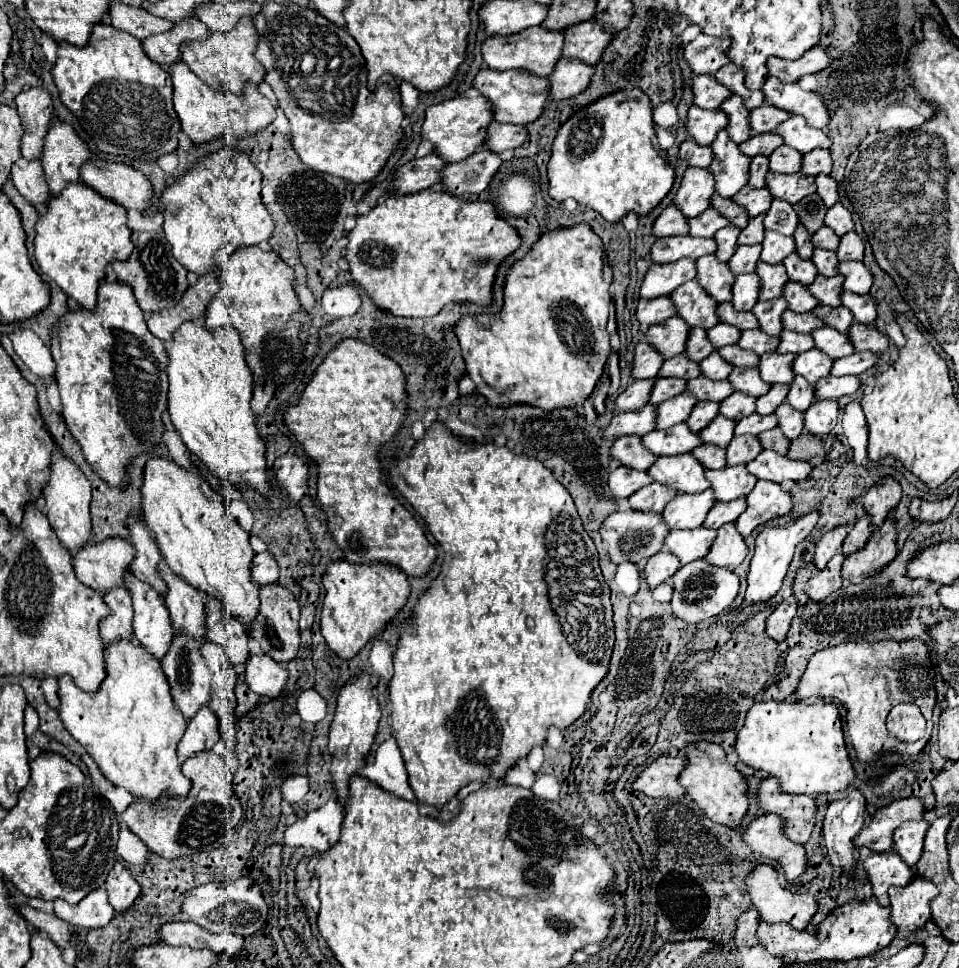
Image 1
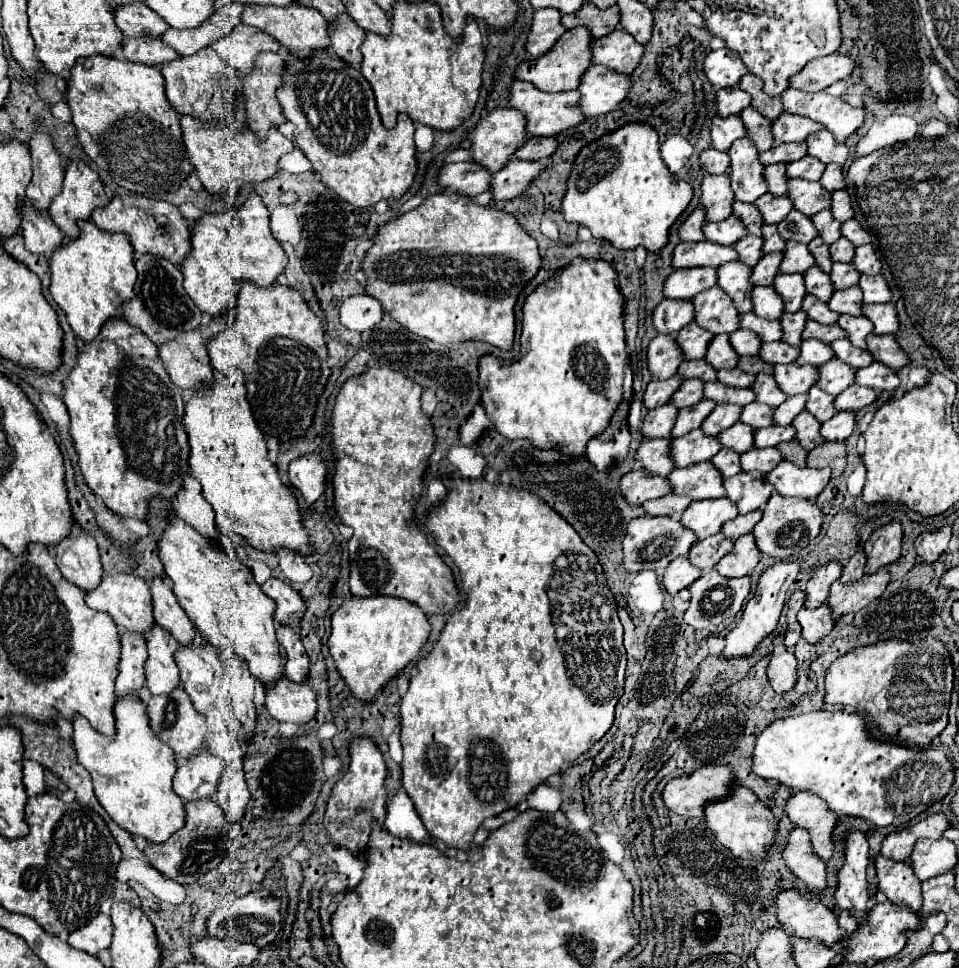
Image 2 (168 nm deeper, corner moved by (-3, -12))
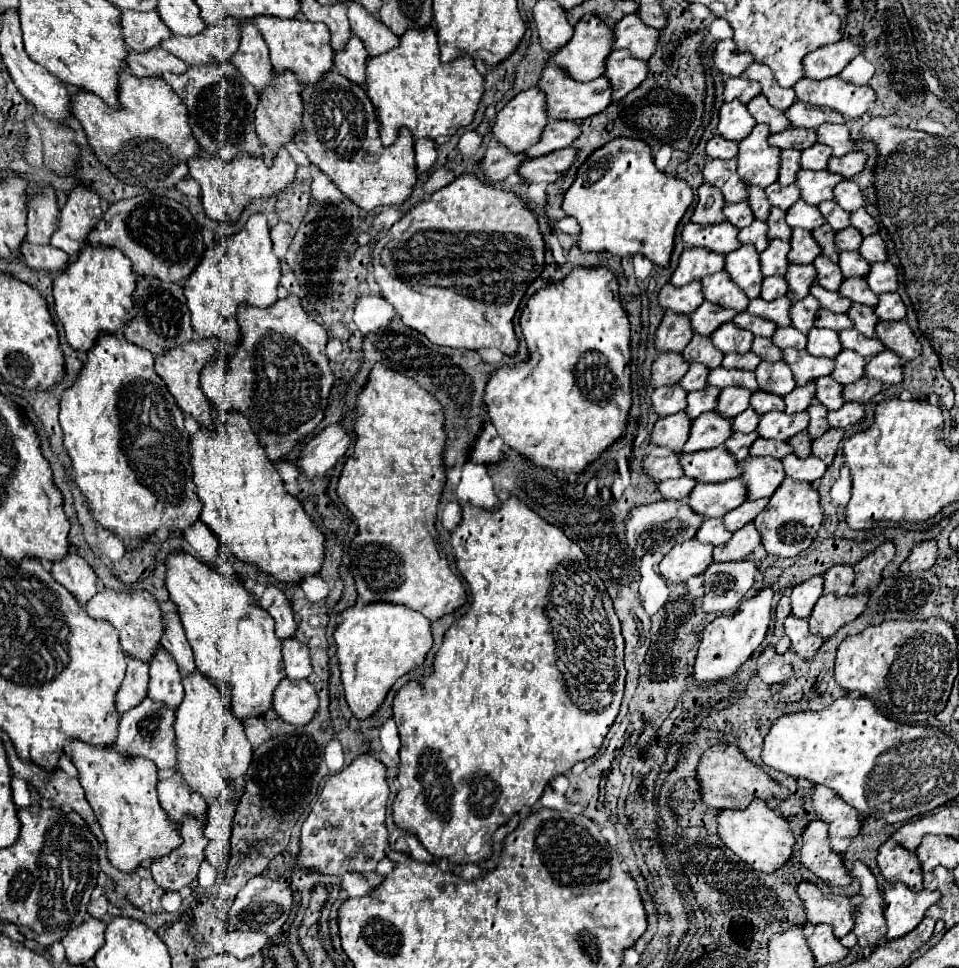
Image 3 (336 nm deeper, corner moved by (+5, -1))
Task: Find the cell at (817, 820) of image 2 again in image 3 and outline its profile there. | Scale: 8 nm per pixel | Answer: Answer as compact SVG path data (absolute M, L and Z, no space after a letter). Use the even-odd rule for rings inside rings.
M814 785L812 793L812 811L820 821L828 825L828 841L832 851L846 851L850 841L860 829L860 815L856 809L846 805L834 791L824 785Z

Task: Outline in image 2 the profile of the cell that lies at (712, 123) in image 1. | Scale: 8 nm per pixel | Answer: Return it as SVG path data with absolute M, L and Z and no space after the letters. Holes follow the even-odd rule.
M716 116L712 120L710 136L712 136L712 148L726 152L734 140L746 136L746 128L738 116L728 116L728 118Z

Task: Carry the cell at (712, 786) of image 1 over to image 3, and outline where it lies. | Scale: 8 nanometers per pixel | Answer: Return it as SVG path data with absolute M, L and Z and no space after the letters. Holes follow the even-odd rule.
M754 799L746 809L720 809L716 815L718 835L726 847L730 847L752 869L770 873L782 867L792 855L794 835L784 817L776 815L762 799Z

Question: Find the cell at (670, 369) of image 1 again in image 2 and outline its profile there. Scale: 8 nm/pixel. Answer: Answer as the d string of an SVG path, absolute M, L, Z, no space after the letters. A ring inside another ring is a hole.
M704 358L700 360L684 360L678 368L678 374L684 378L700 378L704 382L714 382L716 380L716 368L708 364Z

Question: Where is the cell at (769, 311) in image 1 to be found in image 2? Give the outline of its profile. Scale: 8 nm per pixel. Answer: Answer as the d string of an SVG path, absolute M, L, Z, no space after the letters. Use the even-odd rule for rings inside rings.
M786 312L780 322L782 322L782 328L784 328L784 338L782 342L788 342L792 346L800 346L802 344L802 332L804 332L804 324L806 324L808 316L804 316L804 312L796 312L796 314L790 314Z

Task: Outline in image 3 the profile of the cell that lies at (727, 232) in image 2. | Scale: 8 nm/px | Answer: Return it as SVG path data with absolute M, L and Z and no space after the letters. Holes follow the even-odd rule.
M740 201L736 205L724 205L722 209L724 217L728 223L732 223L736 229L742 229L742 227L748 227L754 217L752 217L752 211L748 209L748 203L746 201Z

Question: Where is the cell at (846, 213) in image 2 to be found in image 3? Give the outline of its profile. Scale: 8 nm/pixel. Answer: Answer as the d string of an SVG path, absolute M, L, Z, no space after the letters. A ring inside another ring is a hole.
M844 179L834 187L834 201L844 211L856 211L864 205L864 197L860 193L860 187L850 179Z

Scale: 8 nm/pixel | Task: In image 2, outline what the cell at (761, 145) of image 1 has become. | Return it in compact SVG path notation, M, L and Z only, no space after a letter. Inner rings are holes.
M784 142L784 144L776 144L768 152L762 152L760 162L766 166L776 162L792 162L792 160L804 158L806 154L808 154L808 148L804 142Z

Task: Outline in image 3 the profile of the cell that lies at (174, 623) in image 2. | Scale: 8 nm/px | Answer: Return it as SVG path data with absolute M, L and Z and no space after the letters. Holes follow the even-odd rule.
M176 611L164 613L162 615L162 623L164 623L162 645L176 659L176 663L180 667L180 673L186 675L190 671L196 671L194 653L192 653L192 649L188 645L188 639L186 639L186 633L182 629L182 623L180 623L178 613Z

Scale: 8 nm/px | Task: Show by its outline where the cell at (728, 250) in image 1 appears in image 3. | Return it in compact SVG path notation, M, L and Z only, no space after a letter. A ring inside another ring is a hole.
M752 221L748 227L740 229L738 233L738 241L740 243L750 243L756 247L756 251L764 251L766 245L768 245L768 239L766 239L766 229L768 225L764 221Z

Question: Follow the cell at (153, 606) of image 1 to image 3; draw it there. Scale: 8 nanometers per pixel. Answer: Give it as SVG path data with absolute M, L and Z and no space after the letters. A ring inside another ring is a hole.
M162 645L154 651L156 655L150 661L150 683L148 683L148 697L156 701L164 701L172 709L176 709L184 697L182 689L182 675L178 671L176 661L172 655L162 649Z

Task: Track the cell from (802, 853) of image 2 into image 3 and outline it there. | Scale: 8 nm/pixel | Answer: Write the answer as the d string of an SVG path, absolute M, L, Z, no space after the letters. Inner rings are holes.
M810 821L804 827L800 863L816 873L828 887L850 883L850 875L842 865L842 855L834 853L828 845L828 829L824 829L822 821Z

